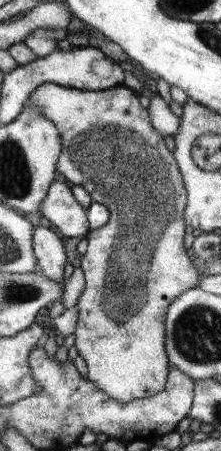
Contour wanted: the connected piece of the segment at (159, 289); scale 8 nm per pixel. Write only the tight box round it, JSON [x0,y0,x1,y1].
[24,82,200,403]

